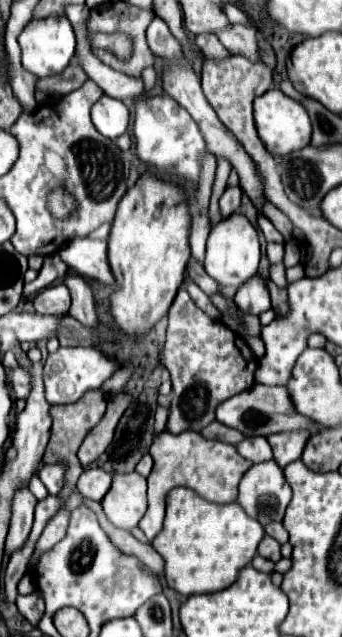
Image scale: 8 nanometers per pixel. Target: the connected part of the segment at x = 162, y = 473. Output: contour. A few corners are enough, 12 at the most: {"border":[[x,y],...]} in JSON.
{"border":[[194,430],[150,446],[148,540],[162,528],[170,488],[234,502],[252,462],[232,444]]}

